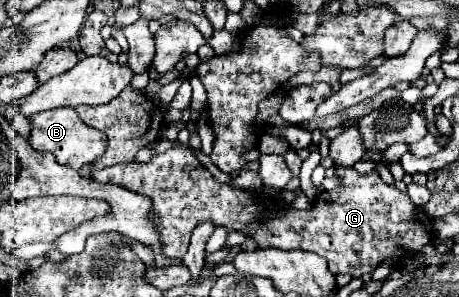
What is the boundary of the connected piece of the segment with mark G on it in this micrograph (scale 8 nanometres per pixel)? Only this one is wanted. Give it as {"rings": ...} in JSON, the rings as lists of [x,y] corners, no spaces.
{"rings":[[[173,143],[169,151],[155,155],[147,163],[119,163],[95,171],[91,177],[95,181],[117,183],[151,199],[151,221],[159,227],[159,241],[169,259],[181,259],[187,253],[189,237],[203,221],[211,221],[215,227],[225,227],[227,231],[241,231],[255,239],[259,249],[277,247],[317,253],[329,261],[333,275],[349,273],[353,277],[373,273],[383,261],[413,257],[433,239],[433,221],[427,213],[413,205],[409,195],[383,183],[377,171],[361,175],[351,167],[339,167],[337,177],[343,185],[319,193],[311,209],[305,211],[281,205],[279,199],[259,191],[233,187],[233,181],[215,181],[197,161],[195,153],[181,143]]]}

